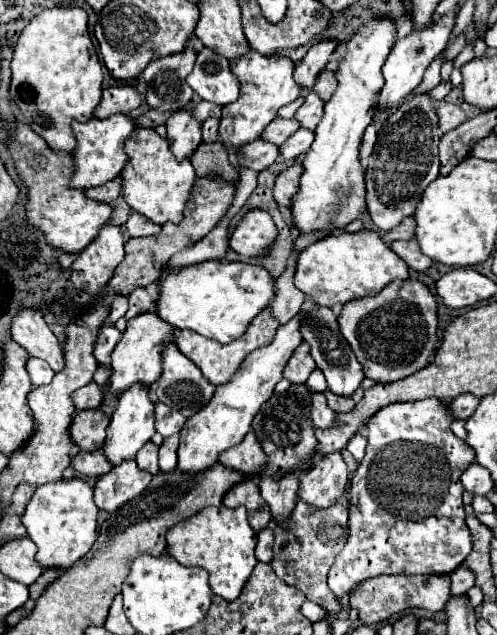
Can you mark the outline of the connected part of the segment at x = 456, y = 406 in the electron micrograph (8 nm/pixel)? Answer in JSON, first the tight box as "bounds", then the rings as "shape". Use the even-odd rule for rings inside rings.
{"bounds":[450,394,480,420],"shape":[[[462,394],[460,398],[454,398],[450,402],[450,412],[458,420],[468,420],[472,416],[472,412],[476,410],[478,402],[480,402],[478,396],[474,396],[474,394]]]}

